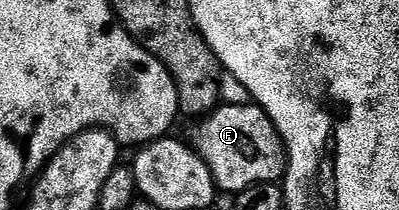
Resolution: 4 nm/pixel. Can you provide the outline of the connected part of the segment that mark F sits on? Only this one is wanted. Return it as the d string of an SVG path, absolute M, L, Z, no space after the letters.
M219 105L201 120L192 146L206 164L219 192L237 193L257 183L278 183L286 174L286 146L276 125L257 105Z

